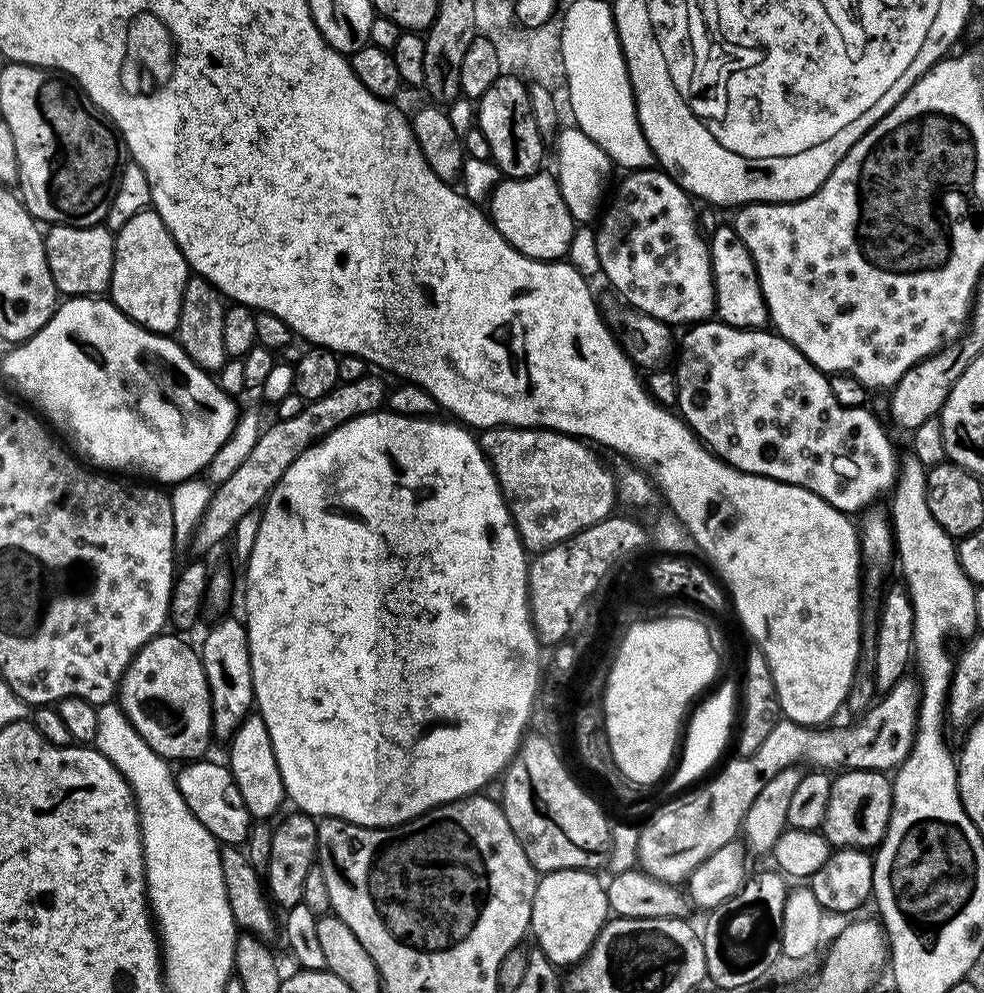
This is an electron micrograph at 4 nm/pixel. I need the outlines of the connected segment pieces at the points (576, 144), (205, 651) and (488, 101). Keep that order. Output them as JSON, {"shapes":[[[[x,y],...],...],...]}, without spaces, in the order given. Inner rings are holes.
{"shapes":[[[[575,126],[561,127],[554,143],[556,143],[554,175],[560,186],[562,198],[566,202],[566,210],[570,210],[573,221],[592,219],[595,221],[601,211],[602,201],[609,191],[608,175],[614,171],[612,159],[605,154],[602,146],[598,146],[598,142],[594,142],[594,138],[590,138],[581,128]]],[[[239,619],[237,620],[218,621],[205,634],[204,645],[199,645],[198,648],[210,690],[212,735],[217,741],[227,741],[232,737],[236,732],[236,727],[244,720],[245,716],[249,715],[254,704],[248,630]]],[[[500,76],[478,101],[478,130],[488,143],[487,154],[505,177],[521,180],[541,171],[545,137],[540,135],[528,97],[528,84],[519,76]]]]}

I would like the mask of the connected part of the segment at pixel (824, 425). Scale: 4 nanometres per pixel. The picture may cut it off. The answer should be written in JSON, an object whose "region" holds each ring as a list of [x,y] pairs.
{"region":[[[709,318],[699,324],[691,325],[687,329],[684,341],[678,344],[678,360],[680,365],[674,368],[677,384],[677,405],[678,412],[686,421],[689,428],[696,433],[697,437],[715,455],[719,456],[725,464],[732,465],[740,472],[751,472],[758,476],[765,476],[771,480],[777,480],[783,484],[797,484],[800,488],[808,488],[814,494],[818,494],[823,500],[828,501],[830,506],[834,506],[840,512],[853,514],[852,512],[863,513],[869,507],[875,496],[891,493],[896,487],[896,475],[898,473],[898,456],[892,449],[892,440],[884,433],[882,425],[876,421],[876,416],[868,412],[867,407],[847,408],[842,406],[834,398],[834,394],[828,385],[829,377],[816,369],[801,352],[788,340],[777,336],[772,330],[749,330],[747,328],[735,328],[729,324],[722,324],[715,319]]]}

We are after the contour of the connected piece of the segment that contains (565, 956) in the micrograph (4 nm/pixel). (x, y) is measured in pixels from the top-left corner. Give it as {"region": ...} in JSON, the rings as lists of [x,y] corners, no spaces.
{"region":[[[568,868],[545,872],[537,879],[530,936],[531,939],[536,939],[535,947],[544,953],[551,964],[579,964],[592,948],[596,935],[608,923],[608,890],[605,881],[600,881],[596,876],[598,875],[595,871]]]}

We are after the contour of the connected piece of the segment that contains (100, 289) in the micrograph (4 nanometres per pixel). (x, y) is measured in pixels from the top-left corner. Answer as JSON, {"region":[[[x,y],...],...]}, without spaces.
{"region":[[[69,224],[51,225],[44,232],[44,249],[57,293],[64,298],[103,297],[112,287],[115,245],[113,233],[104,226],[75,228]]]}

